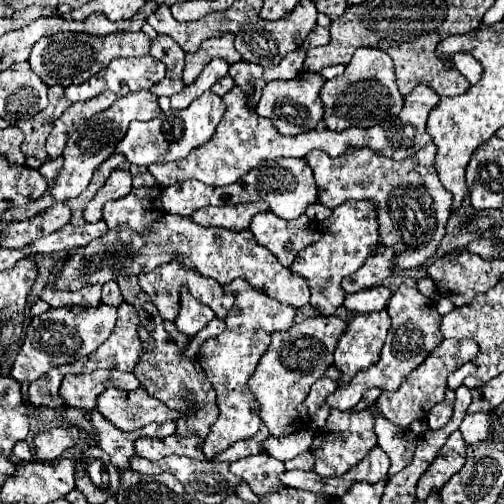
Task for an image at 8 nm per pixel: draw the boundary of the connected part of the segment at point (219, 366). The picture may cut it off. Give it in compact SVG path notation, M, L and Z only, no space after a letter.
M234 279L230 285L224 287L228 293L236 295L234 313L226 315L226 329L208 341L202 343L198 351L198 363L202 365L208 381L212 383L218 399L220 415L210 425L210 433L204 441L204 455L208 459L216 457L224 449L228 449L232 443L240 439L250 439L256 435L260 427L260 405L256 403L252 391L248 389L248 379L254 373L260 357L270 345L272 331L288 329L294 323L296 309L282 305L274 301L272 297L264 295L262 291L256 291L252 287L246 287L244 279Z

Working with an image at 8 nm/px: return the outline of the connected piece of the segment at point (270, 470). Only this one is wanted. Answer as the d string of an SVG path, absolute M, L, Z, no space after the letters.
M260 453L260 455L250 455L230 463L230 471L240 479L248 481L252 491L260 497L260 495L266 495L268 491L276 491L278 487L282 487L276 475L284 471L284 463L266 453Z

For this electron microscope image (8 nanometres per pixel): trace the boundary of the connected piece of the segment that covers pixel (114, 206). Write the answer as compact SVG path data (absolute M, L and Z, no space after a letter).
M136 187L124 199L108 201L102 209L104 221L108 227L116 225L130 225L134 231L146 231L156 219L160 219L160 195L162 189L154 187Z

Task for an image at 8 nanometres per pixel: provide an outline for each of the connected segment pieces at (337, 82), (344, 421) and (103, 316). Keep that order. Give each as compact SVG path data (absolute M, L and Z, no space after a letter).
M366 47L354 53L340 77L324 83L320 97L326 107L324 123L332 131L344 131L346 127L372 127L396 117L404 107L404 97L396 87L392 59L382 51Z
M332 409L326 419L326 425L322 429L318 429L312 439L310 453L316 459L314 473L318 473L320 477L344 475L356 463L360 463L360 459L364 459L364 457L358 457L358 453L368 453L368 449L372 449L374 445L376 445L376 433L372 427L372 413L370 411L366 411L366 409L364 411Z
M102 305L98 309L84 309L82 313L72 313L68 307L62 309L50 309L30 321L26 327L26 337L20 345L20 351L16 353L16 359L12 363L10 375L22 383L22 381L36 381L42 375L48 373L50 367L72 363L92 351L96 351L112 333L112 327L116 325L116 309Z

